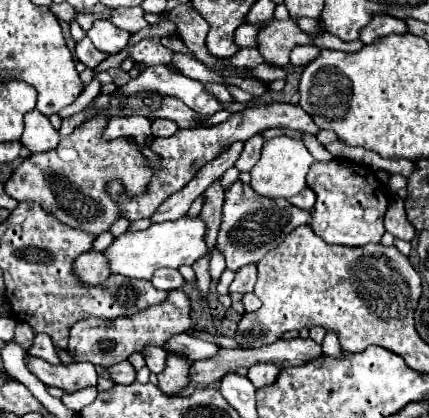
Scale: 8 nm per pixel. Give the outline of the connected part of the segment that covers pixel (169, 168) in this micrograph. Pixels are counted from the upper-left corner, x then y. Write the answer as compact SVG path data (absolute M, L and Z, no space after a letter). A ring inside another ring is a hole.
M274 103L274 105L260 105L260 107L248 107L240 113L234 113L228 121L216 125L216 127L200 127L200 129L178 129L174 137L154 137L150 143L150 149L160 157L160 167L156 169L156 165L152 161L148 161L148 167L152 169L152 185L148 185L148 193L142 193L142 197L128 197L128 193L124 193L124 185L120 185L120 181L112 181L112 185L108 185L108 193L112 193L112 197L116 197L120 201L120 215L124 215L128 221L138 221L138 219L146 219L150 217L172 193L180 191L194 175L196 171L206 165L208 161L212 161L214 157L218 157L218 153L222 153L224 149L228 149L232 143L236 141L248 141L252 135L270 129L270 127L290 127L290 129L298 129L304 133L312 133L316 135L320 129L316 127L316 123L312 121L312 117L300 109L294 107L290 103Z

